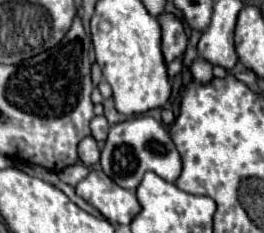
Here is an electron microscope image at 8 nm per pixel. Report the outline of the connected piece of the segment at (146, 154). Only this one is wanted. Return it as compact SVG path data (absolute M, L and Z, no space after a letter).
M136 116L130 120L124 120L120 124L114 124L108 132L108 140L102 150L100 166L108 178L112 178L118 186L126 190L136 190L142 176L150 170L156 172L166 182L176 182L182 170L180 154L170 140L166 128L156 122L152 116Z

